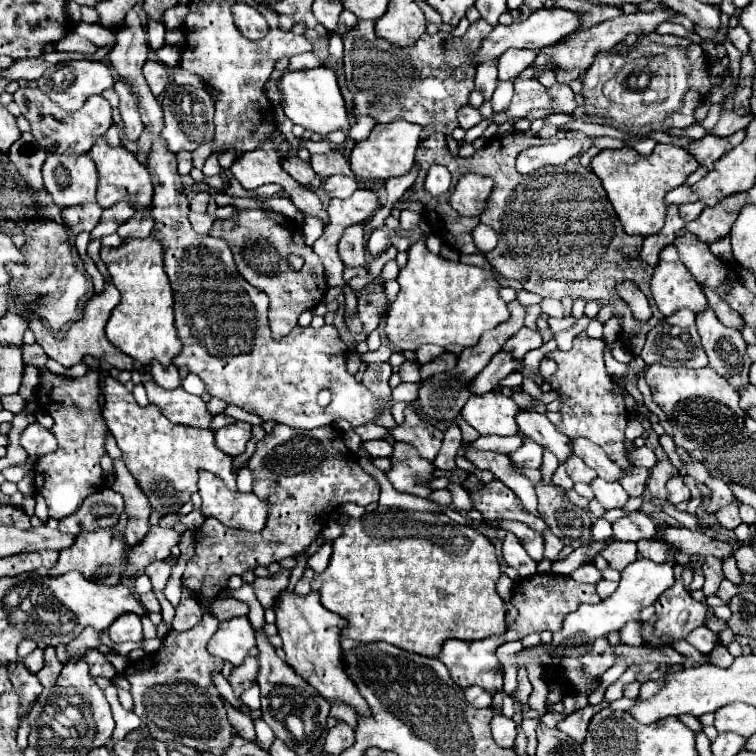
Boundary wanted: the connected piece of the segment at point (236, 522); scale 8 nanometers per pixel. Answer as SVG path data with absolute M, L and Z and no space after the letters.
M200 471L198 493L202 495L202 513L216 517L224 525L260 531L266 525L270 503L254 493L230 491L210 471Z

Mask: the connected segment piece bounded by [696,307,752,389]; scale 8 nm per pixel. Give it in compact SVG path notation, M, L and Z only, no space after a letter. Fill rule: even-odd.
M710 307L696 313L696 327L710 361L708 365L714 367L718 375L726 377L734 389L744 387L748 383L748 369L752 361L746 355L746 341L740 331L722 325Z

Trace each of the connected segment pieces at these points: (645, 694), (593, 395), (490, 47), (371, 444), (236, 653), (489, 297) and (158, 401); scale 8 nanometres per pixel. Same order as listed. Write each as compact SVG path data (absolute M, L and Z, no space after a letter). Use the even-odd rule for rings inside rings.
M656 680L643 684L640 689L639 698L645 700L654 696L663 685L660 681L662 680Z
M582 331L576 335L570 351L554 349L546 355L558 363L558 369L552 375L550 385L554 391L560 393L564 401L562 423L558 423L556 429L568 437L582 435L590 439L592 443L600 445L616 465L622 465L622 469L626 469L630 467L624 453L624 429L628 423L628 411L622 393L616 391L616 385L606 373L604 353L606 353L606 343L602 339L592 339Z
M538 9L534 11L526 21L522 23L512 23L512 25L496 25L492 29L492 33L486 37L486 41L482 43L482 47L478 49L478 53L474 55L474 65L482 63L482 61L490 61L490 59L498 59L506 49L510 47L518 47L518 49L542 49L544 45L554 45L556 41L560 41L562 37L566 37L568 33L572 33L574 29L580 27L580 13L576 11L568 11L568 9Z
M384 439L362 441L362 447L364 447L372 457L390 457L390 453L392 453L392 445L386 443Z
M234 617L220 623L218 631L208 641L210 655L218 655L234 667L244 661L252 647L256 647L254 629L250 629L250 621L246 621L246 617Z
M416 241L408 249L408 263L404 269L400 269L396 281L400 283L400 293L386 313L386 337L402 351L414 351L424 343L434 343L440 347L446 347L448 343L458 343L462 347L474 347L484 331L494 329L508 319L508 307L498 295L500 285L494 273L482 267L444 259L442 255L434 255L424 247L422 241Z
M144 373L142 383L148 391L150 403L158 405L162 409L162 413L172 423L190 425L190 427L204 427L204 429L210 427L214 415L206 409L206 403L198 395L192 395L192 393L184 391L182 387L166 391L166 389L158 387L148 373Z

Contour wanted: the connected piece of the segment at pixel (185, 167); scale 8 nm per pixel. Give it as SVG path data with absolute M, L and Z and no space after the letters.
M190 151L178 153L178 155L176 155L176 161L178 161L178 173L180 173L180 175L190 173L190 169L194 167L194 165L192 165L192 157L190 157Z

